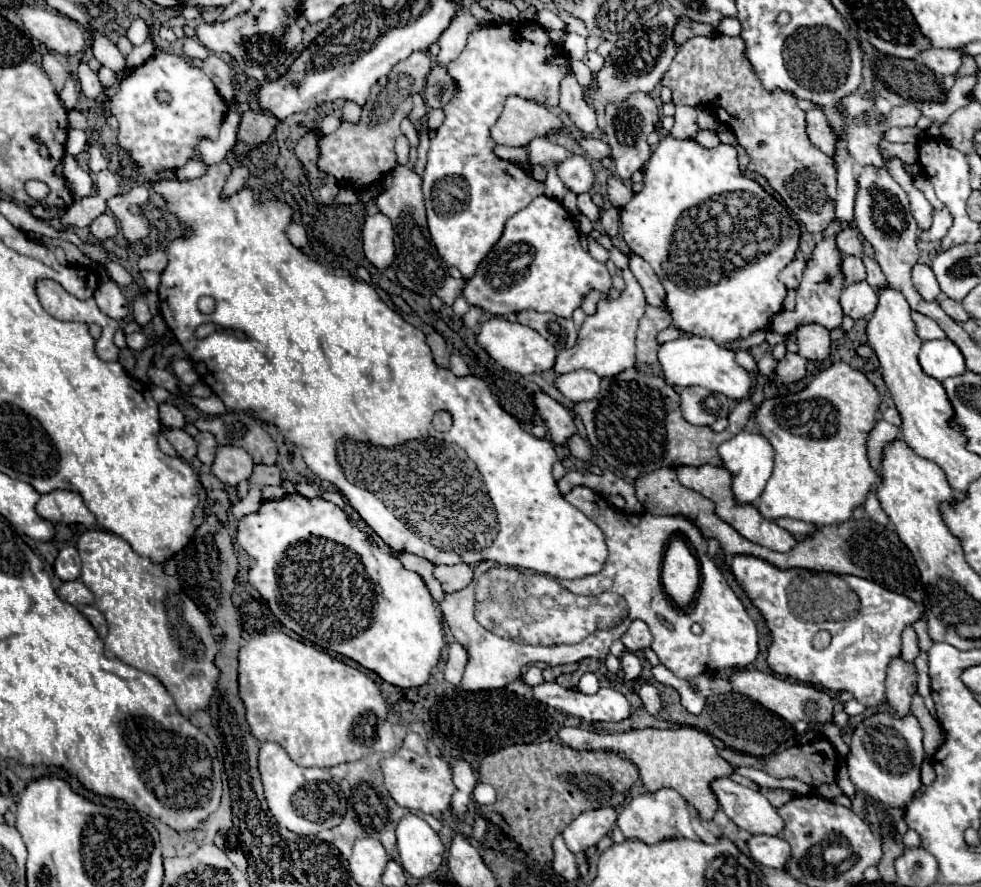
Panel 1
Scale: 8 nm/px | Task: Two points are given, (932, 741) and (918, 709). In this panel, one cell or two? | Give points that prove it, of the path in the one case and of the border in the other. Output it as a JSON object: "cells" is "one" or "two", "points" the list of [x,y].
{"cells":"one","points":[[929,725]]}

